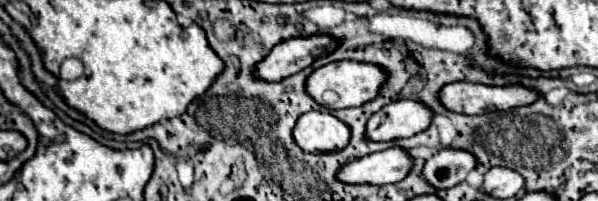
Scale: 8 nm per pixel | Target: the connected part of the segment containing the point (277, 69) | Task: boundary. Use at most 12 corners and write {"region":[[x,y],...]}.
{"region":[[326,34],[280,42],[254,78],[280,82],[328,54]]}

